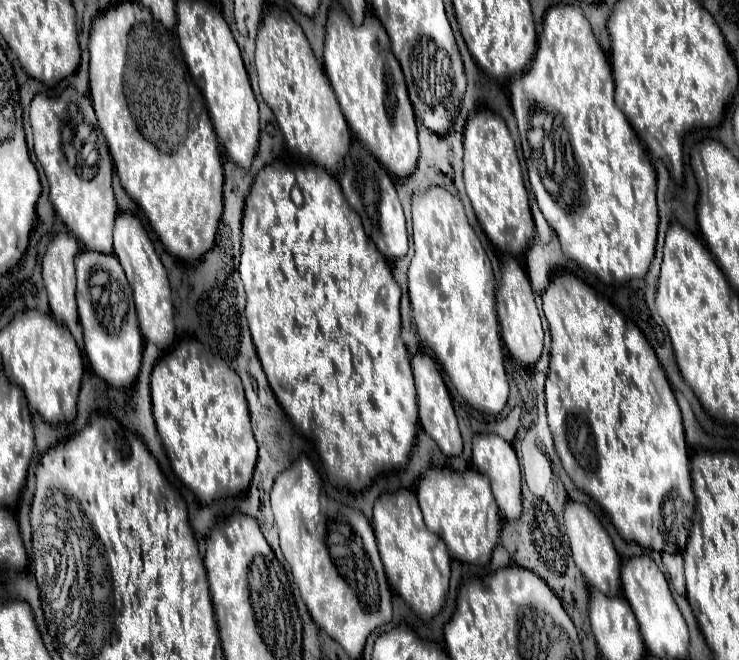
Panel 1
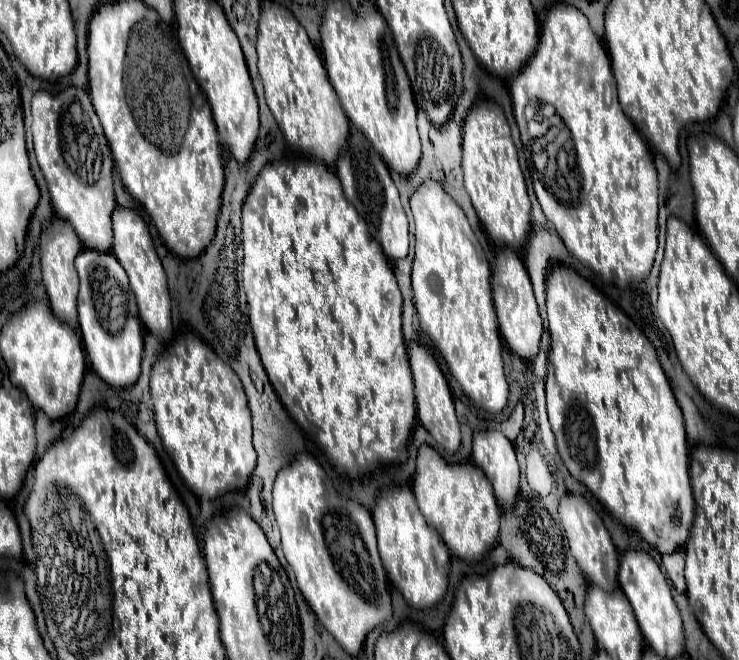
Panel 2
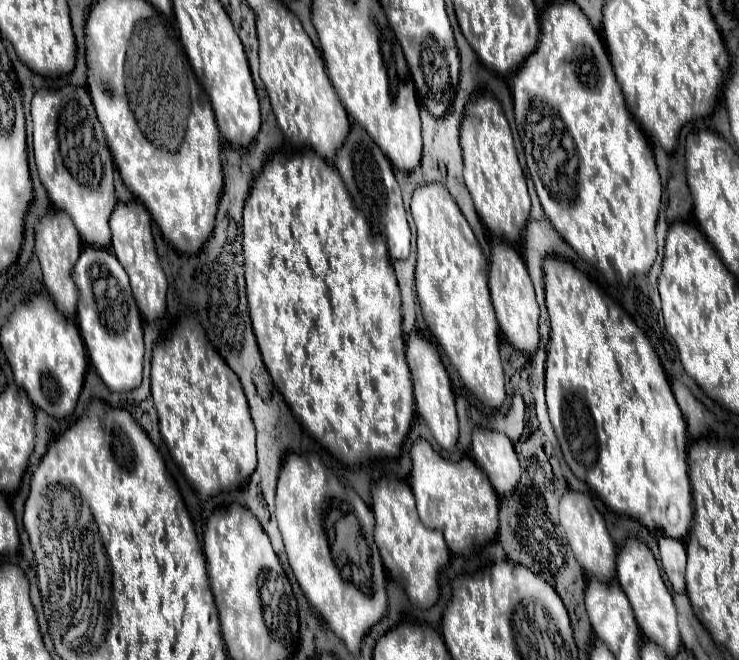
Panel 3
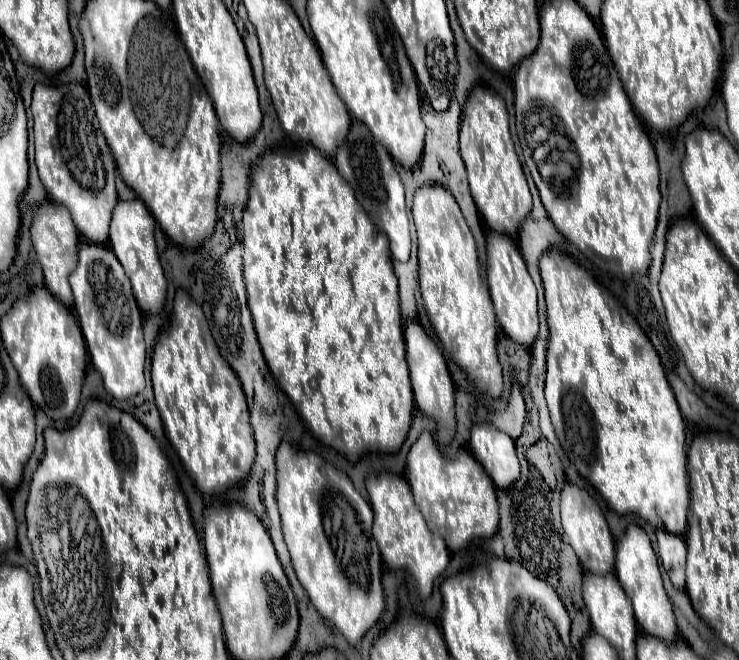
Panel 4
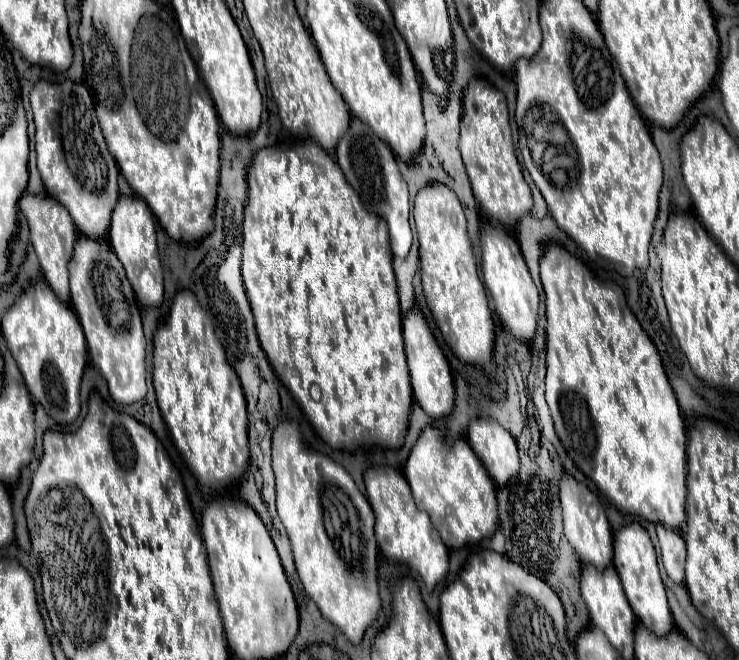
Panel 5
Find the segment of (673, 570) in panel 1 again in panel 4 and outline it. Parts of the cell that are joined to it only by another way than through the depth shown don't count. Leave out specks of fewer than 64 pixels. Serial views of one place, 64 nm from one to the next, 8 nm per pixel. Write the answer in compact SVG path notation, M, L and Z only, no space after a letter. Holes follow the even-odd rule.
M662 528L656 530L658 546L660 546L660 560L670 576L674 588L684 590L684 568L686 568L686 544L680 536L672 536Z

